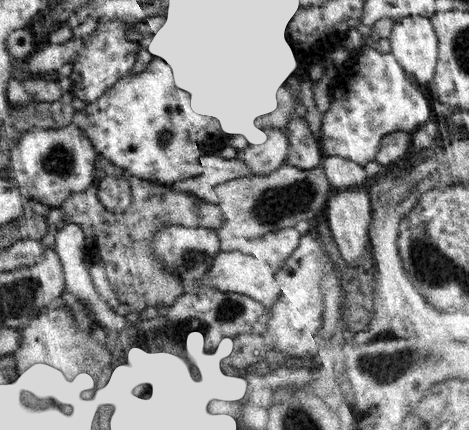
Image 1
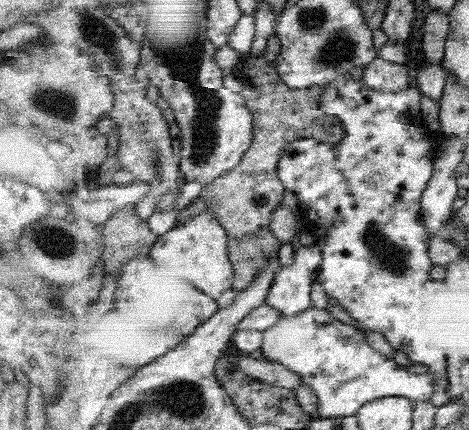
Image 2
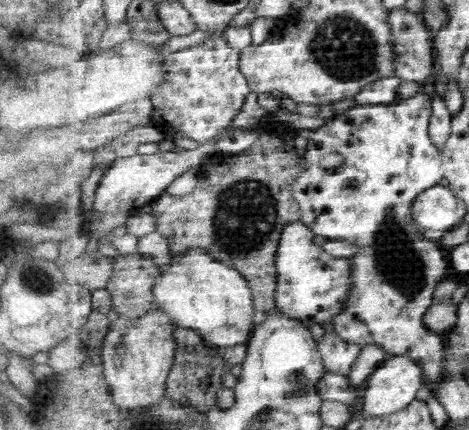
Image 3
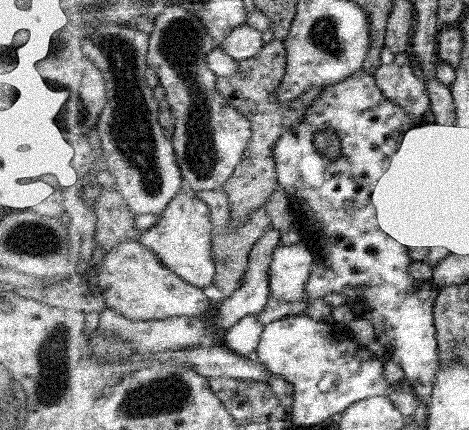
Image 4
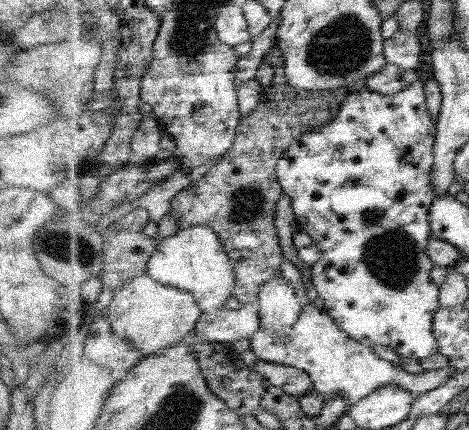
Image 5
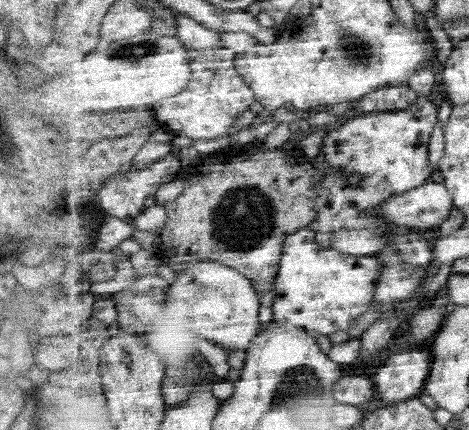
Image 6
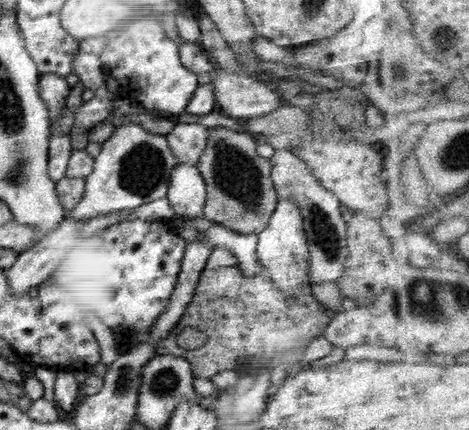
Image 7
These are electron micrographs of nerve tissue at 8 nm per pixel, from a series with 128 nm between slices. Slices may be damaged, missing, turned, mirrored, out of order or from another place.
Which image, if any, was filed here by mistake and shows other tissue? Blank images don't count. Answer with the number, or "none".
none

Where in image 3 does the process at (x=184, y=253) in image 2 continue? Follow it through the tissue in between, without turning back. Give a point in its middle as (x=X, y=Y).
(x=198, y=292)

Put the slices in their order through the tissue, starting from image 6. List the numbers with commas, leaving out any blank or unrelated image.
6, 3, 5, 2, 4, 1, 7

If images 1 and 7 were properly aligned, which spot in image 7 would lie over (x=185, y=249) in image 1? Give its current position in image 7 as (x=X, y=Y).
(x=256, y=271)

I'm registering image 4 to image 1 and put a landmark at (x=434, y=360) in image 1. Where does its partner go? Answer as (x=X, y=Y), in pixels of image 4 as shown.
(x=53, y=394)

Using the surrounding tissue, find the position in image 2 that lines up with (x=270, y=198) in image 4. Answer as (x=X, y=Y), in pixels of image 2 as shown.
(x=277, y=199)

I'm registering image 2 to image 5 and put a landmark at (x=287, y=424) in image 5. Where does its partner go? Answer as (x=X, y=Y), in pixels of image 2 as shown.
(x=294, y=425)

